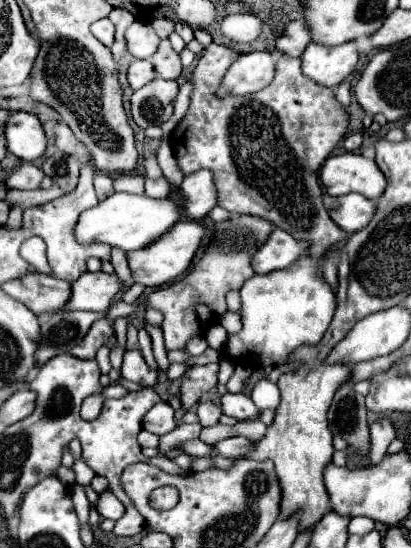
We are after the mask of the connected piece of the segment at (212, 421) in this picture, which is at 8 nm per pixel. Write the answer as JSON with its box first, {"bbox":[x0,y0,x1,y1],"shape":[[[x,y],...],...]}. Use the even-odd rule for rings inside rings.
{"bbox":[197,400,223,426],"shape":[[[205,400],[205,402],[197,404],[197,416],[201,420],[201,426],[215,426],[219,422],[221,414],[223,414],[223,410],[217,402]]]}

